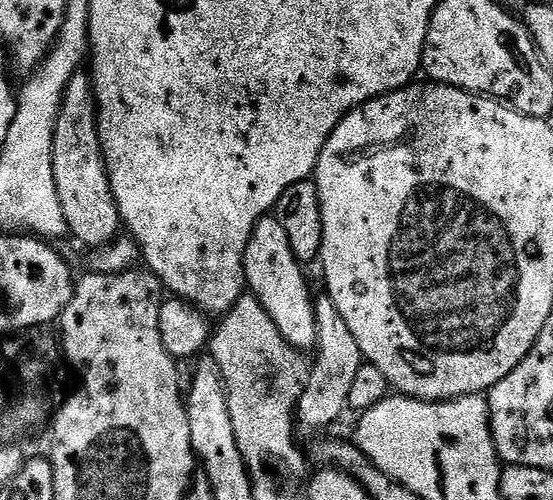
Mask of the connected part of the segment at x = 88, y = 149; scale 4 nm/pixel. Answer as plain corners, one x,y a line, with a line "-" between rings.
89,73
74,74
64,92
62,107
55,121
52,173
70,238
79,238
86,248
93,248
107,246
119,237
123,229
122,217
112,196
106,161
102,158
102,145
98,135
98,108

